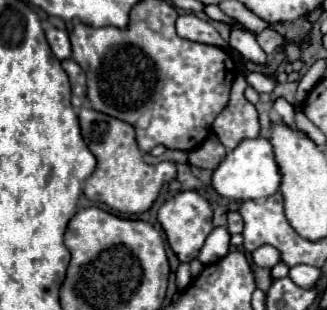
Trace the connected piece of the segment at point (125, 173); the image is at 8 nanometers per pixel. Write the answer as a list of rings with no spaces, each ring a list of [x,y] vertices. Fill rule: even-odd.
[[[82,107],[78,113],[82,137],[88,149],[94,153],[98,167],[84,183],[86,199],[94,203],[104,203],[120,213],[144,213],[156,201],[164,183],[170,183],[176,177],[176,165],[162,161],[158,165],[148,165],[142,159],[142,151],[136,143],[134,127],[120,119],[112,119],[90,107]]]

